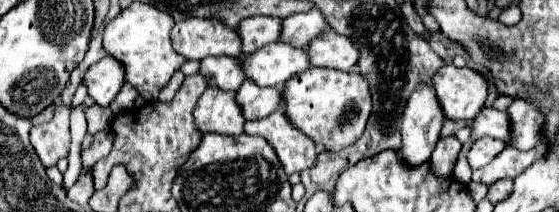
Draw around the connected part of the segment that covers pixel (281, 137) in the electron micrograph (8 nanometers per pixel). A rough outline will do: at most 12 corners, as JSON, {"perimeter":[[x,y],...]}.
{"perimeter":[[282,111],[246,121],[248,135],[274,147],[286,175],[310,169],[316,143]]}

